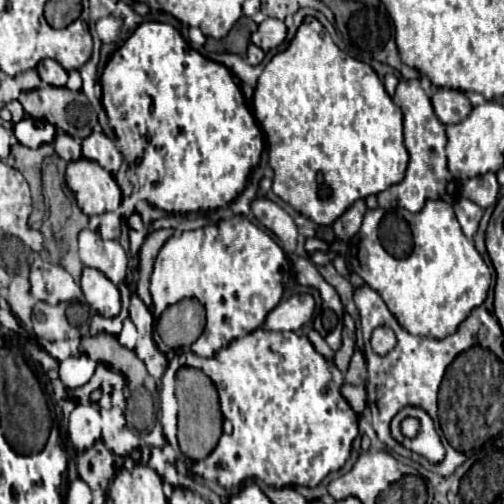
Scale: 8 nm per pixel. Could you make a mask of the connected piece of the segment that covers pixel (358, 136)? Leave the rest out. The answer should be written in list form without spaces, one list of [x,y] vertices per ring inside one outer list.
[[[313,17],[303,21],[289,49],[265,65],[255,87],[253,111],[269,141],[275,195],[317,225],[331,225],[357,199],[377,195],[403,181],[409,153],[403,145],[399,107],[387,95],[377,73],[367,63],[343,53]]]

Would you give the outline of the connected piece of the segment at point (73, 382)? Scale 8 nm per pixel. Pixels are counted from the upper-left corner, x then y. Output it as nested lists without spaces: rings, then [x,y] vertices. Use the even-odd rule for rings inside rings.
[[[87,355],[71,357],[61,363],[59,375],[61,375],[61,381],[65,383],[65,387],[75,389],[75,387],[85,385],[91,379],[91,375],[95,373],[95,367],[97,367],[97,363],[91,361]]]

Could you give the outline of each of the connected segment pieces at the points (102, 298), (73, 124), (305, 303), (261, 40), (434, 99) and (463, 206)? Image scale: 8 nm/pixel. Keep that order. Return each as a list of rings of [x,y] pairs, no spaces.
[[[83,269],[81,289],[85,293],[87,303],[103,317],[117,317],[121,311],[121,295],[119,287],[111,283],[101,271]]]
[[[45,85],[45,87],[39,87],[39,89],[23,93],[19,97],[19,101],[21,101],[21,105],[23,105],[27,115],[31,115],[35,119],[47,119],[51,125],[55,125],[57,131],[69,133],[75,139],[85,139],[87,135],[91,135],[91,131],[93,131],[93,127],[97,123],[97,113],[93,111],[89,99],[81,91],[73,93],[67,87]]]
[[[293,295],[282,300],[265,319],[263,329],[267,331],[297,331],[313,315],[315,301],[311,295]]]
[[[265,19],[259,29],[253,33],[251,43],[255,43],[257,47],[261,47],[263,51],[271,51],[277,49],[287,37],[287,27],[283,21],[279,19]]]
[[[437,89],[431,95],[431,103],[443,125],[463,121],[471,111],[471,103],[465,99],[461,91],[455,89]]]
[[[459,199],[455,205],[455,215],[457,215],[457,221],[461,223],[463,227],[463,233],[467,237],[473,237],[477,233],[477,227],[479,227],[479,221],[483,217],[483,209],[475,203],[471,203],[469,199]]]

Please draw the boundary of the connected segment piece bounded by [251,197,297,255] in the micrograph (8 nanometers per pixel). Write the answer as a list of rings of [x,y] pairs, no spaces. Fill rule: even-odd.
[[[253,199],[251,203],[251,213],[273,233],[281,239],[283,243],[283,251],[287,255],[295,253],[297,247],[297,227],[295,221],[291,219],[291,215],[287,211],[283,211],[277,203],[269,201],[269,199]]]

